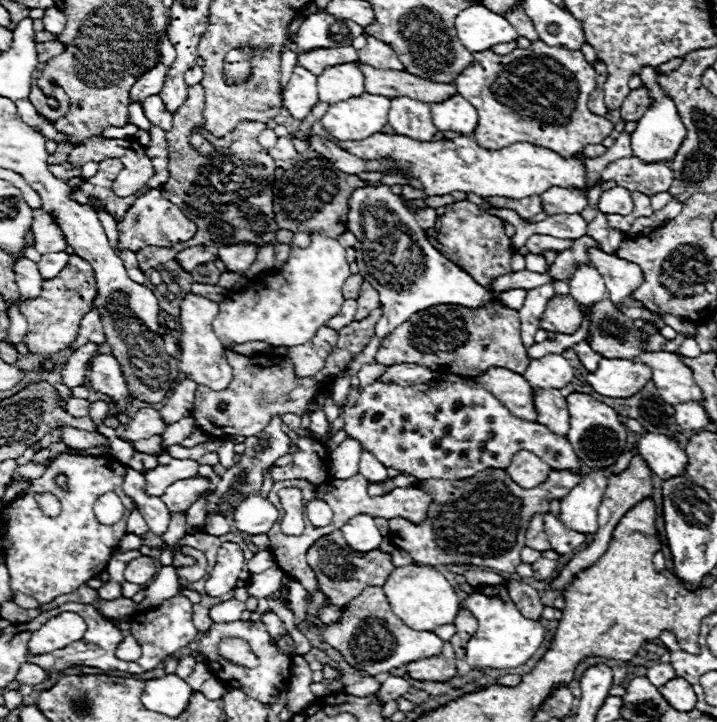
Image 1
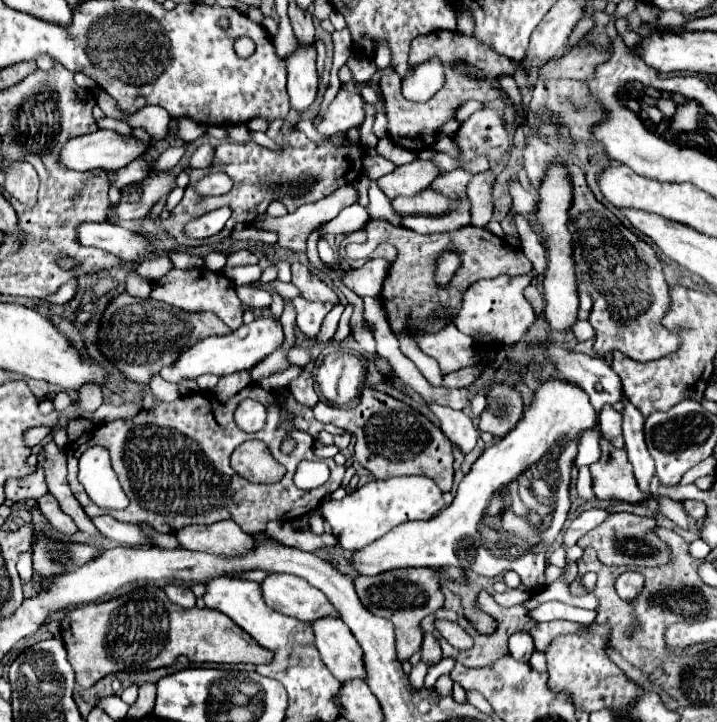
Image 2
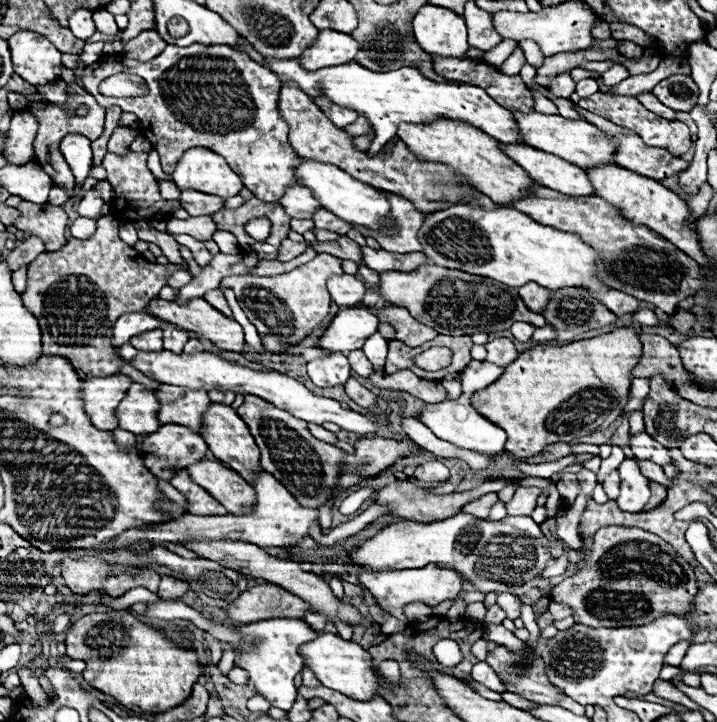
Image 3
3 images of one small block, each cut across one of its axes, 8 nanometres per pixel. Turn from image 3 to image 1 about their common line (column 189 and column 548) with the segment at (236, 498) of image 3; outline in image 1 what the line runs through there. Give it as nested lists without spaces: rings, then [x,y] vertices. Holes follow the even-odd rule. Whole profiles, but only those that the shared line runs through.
[[[516,452],[516,456],[512,456],[512,464],[506,468],[510,478],[522,488],[538,486],[542,480],[546,480],[550,470],[552,468],[532,452]]]

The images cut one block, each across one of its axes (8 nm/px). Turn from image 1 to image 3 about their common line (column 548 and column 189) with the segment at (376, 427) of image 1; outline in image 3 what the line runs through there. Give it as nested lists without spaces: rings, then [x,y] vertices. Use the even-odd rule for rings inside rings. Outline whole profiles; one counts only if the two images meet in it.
[[[164,424],[140,446],[144,466],[160,480],[172,480],[180,470],[200,462],[208,452],[204,438],[180,424]]]

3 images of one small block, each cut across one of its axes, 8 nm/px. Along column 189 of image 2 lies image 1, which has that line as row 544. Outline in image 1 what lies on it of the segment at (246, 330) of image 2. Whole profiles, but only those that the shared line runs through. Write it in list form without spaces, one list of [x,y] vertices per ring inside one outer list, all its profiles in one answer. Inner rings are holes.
[[[368,514],[354,516],[340,530],[342,530],[346,542],[358,552],[376,550],[378,544],[382,542],[382,534],[380,534],[378,526],[374,524],[374,518]]]

